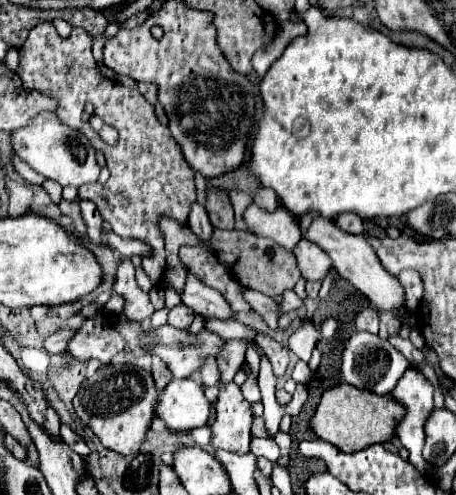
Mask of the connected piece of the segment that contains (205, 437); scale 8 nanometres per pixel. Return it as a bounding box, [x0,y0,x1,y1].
[192,426,211,447]

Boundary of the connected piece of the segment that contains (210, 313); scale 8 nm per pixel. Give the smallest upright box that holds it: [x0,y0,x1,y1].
[181,271,233,319]

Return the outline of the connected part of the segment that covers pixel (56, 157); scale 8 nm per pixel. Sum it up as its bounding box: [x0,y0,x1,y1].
[11,113,99,187]

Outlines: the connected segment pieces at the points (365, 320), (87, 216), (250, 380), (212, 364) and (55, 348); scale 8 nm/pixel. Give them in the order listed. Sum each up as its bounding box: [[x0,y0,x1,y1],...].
[[355,307,379,333],[80,200,103,244],[241,362,261,403],[200,357,219,386],[43,331,71,355]]

